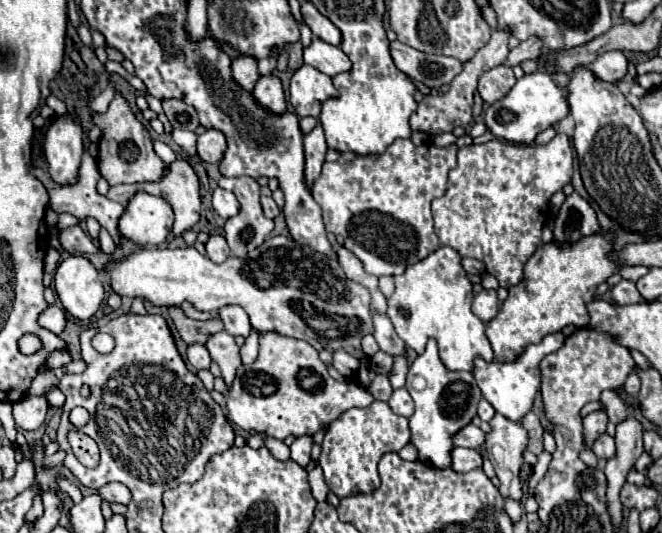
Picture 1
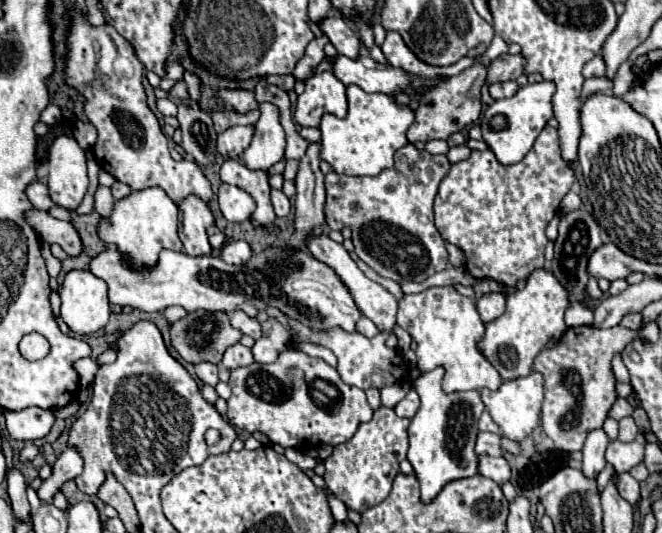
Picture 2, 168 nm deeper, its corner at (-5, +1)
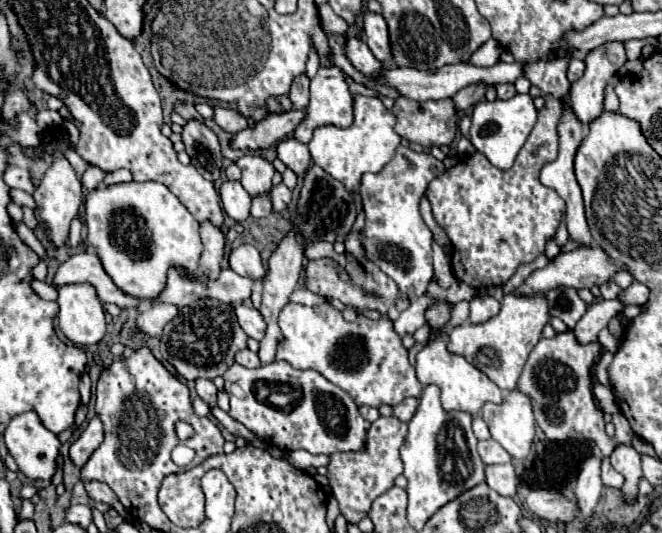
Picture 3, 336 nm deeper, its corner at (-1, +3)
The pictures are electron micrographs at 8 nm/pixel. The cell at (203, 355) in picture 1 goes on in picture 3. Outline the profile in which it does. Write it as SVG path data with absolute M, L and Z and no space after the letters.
M196 379L196 393L206 401L210 403L210 407L216 405L216 385L212 383L212 379Z

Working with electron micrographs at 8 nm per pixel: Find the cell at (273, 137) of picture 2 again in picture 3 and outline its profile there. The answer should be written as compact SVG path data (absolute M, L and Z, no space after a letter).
M260 153L256 155L242 155L236 165L242 169L242 185L244 189L256 197L258 193L270 191L272 187L272 177L276 173L274 165Z

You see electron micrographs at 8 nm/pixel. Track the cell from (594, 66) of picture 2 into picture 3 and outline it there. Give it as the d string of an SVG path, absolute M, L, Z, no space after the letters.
M572 59L572 63L568 65L568 79L570 79L570 83L578 81L584 75L584 69L586 69L586 65L584 65L582 59Z

